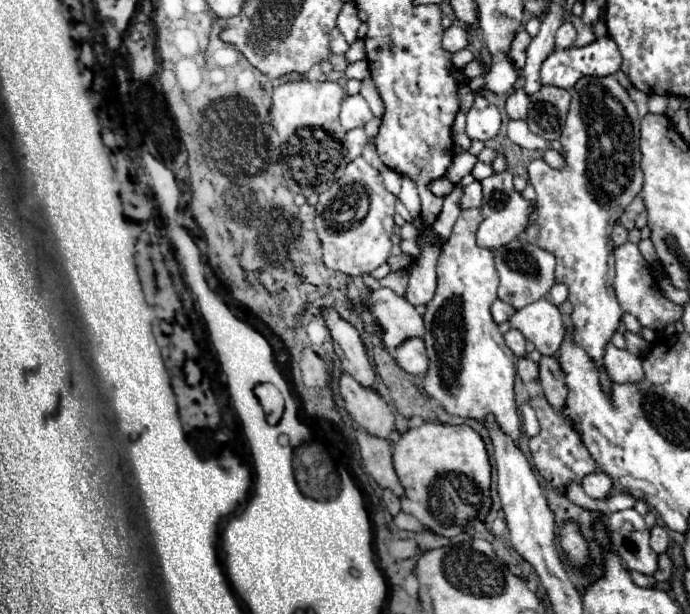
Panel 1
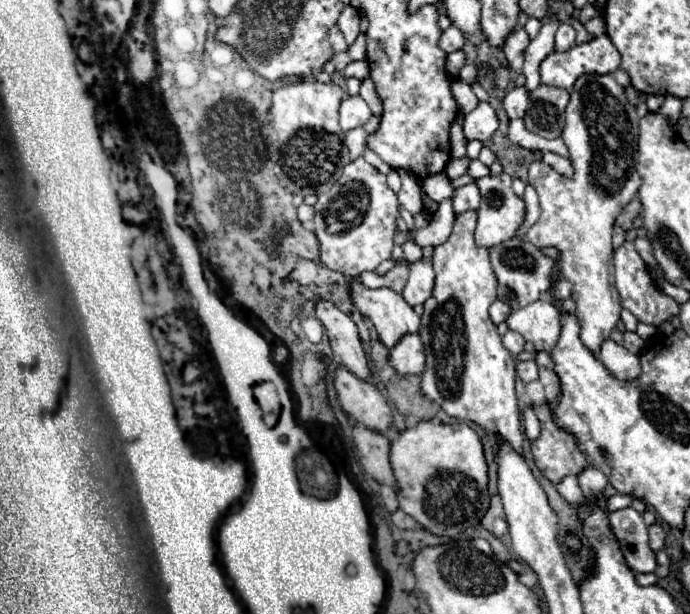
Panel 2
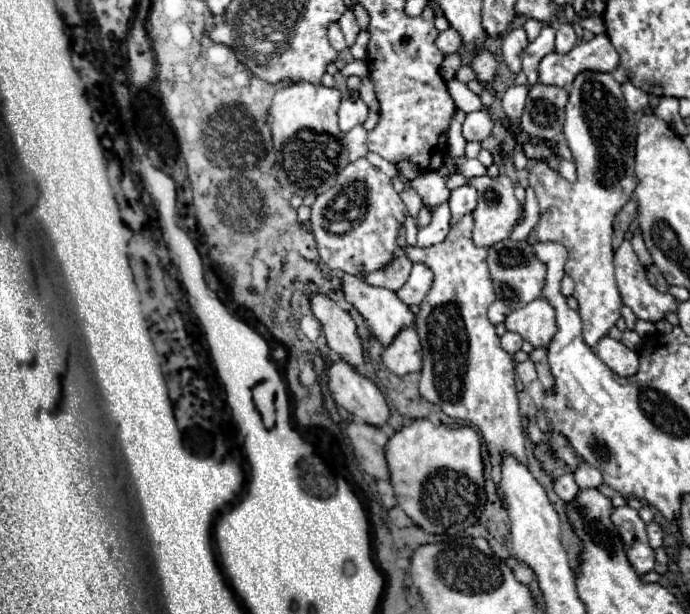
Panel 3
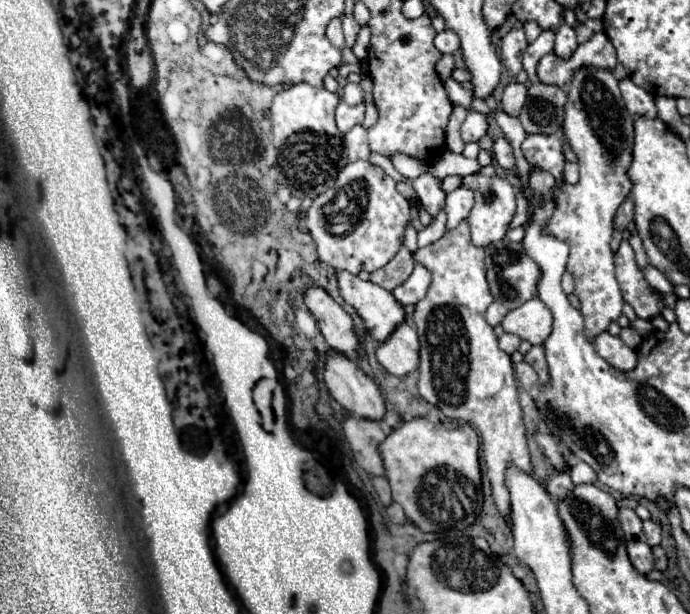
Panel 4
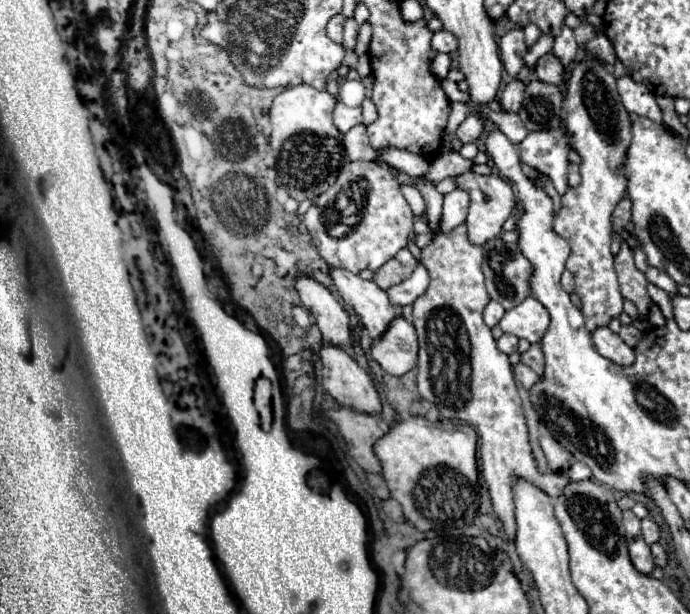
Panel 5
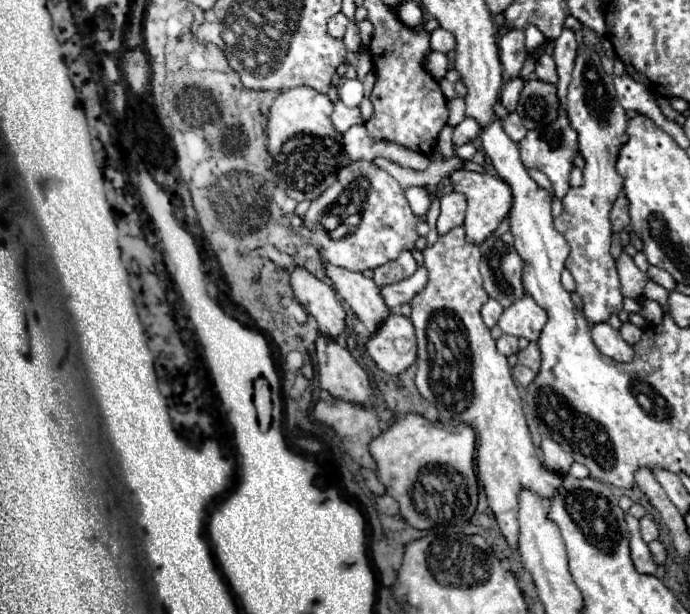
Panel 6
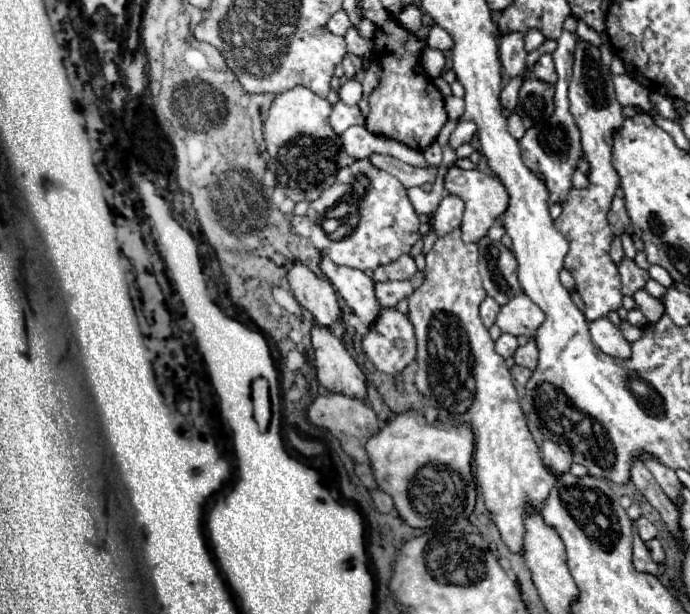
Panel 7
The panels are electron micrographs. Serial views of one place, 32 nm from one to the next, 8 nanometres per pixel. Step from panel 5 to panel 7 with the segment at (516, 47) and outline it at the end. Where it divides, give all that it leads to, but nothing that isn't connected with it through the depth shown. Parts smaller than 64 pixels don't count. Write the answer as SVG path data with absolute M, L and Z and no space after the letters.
M510 32L500 38L500 62L504 66L504 72L514 78L514 76L524 76L526 72L526 56L528 52L524 50L524 36L520 32Z

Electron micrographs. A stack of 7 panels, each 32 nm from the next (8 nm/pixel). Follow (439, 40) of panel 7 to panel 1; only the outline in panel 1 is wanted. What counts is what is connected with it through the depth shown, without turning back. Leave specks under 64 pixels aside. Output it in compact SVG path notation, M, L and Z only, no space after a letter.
M452 24L442 38L442 48L448 52L458 52L462 48L466 48L468 44L468 32L464 32L464 28L460 28L460 24Z

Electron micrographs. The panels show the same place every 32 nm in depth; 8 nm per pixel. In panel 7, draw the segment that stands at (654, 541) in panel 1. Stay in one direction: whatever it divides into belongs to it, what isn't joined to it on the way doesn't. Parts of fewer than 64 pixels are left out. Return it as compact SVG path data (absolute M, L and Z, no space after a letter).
M640 516L640 518L636 520L636 528L638 528L638 534L640 534L642 540L652 540L652 538L656 536L654 524L652 524L648 518L644 518L644 516Z

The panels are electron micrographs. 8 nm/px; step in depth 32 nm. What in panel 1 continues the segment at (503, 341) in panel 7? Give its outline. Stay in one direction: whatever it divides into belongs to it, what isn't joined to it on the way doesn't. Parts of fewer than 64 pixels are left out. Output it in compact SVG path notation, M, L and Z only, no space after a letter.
M514 328L512 330L508 330L506 334L504 334L504 342L506 342L506 346L514 352L514 356L522 356L526 350L524 350L524 346L526 346L526 340L524 340L524 336L520 334L520 332L516 332Z

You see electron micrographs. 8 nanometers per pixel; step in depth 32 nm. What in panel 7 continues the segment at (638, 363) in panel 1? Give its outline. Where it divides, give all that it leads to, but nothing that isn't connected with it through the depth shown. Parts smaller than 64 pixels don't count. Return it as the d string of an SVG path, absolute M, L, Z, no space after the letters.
M598 318L594 322L588 322L588 328L590 328L592 342L604 354L610 354L610 356L616 356L616 358L622 358L622 360L630 356L630 344L622 336L620 328L614 326L608 318Z

